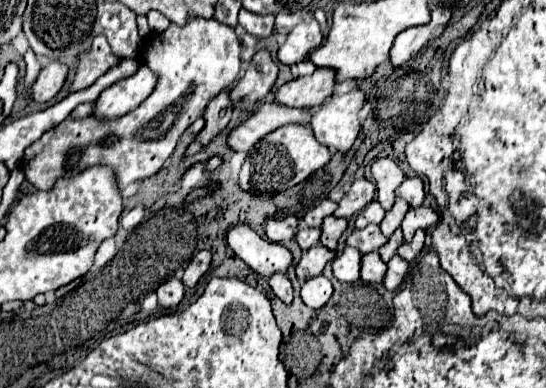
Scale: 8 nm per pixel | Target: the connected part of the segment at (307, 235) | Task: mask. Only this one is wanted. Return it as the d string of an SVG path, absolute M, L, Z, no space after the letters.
M302 222L300 230L296 234L296 242L300 244L302 252L306 252L308 248L320 244L320 234L322 234L322 228L310 228L310 226L304 226L304 222Z

